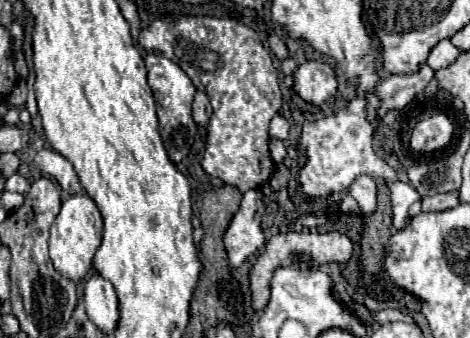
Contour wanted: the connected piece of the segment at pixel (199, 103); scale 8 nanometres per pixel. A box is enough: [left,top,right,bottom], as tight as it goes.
[192,91,212,125]

